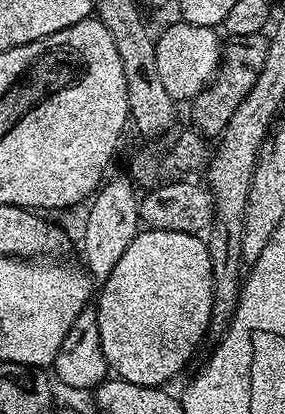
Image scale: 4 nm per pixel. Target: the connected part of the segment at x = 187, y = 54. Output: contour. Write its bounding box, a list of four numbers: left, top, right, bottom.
[155,20,224,104]

